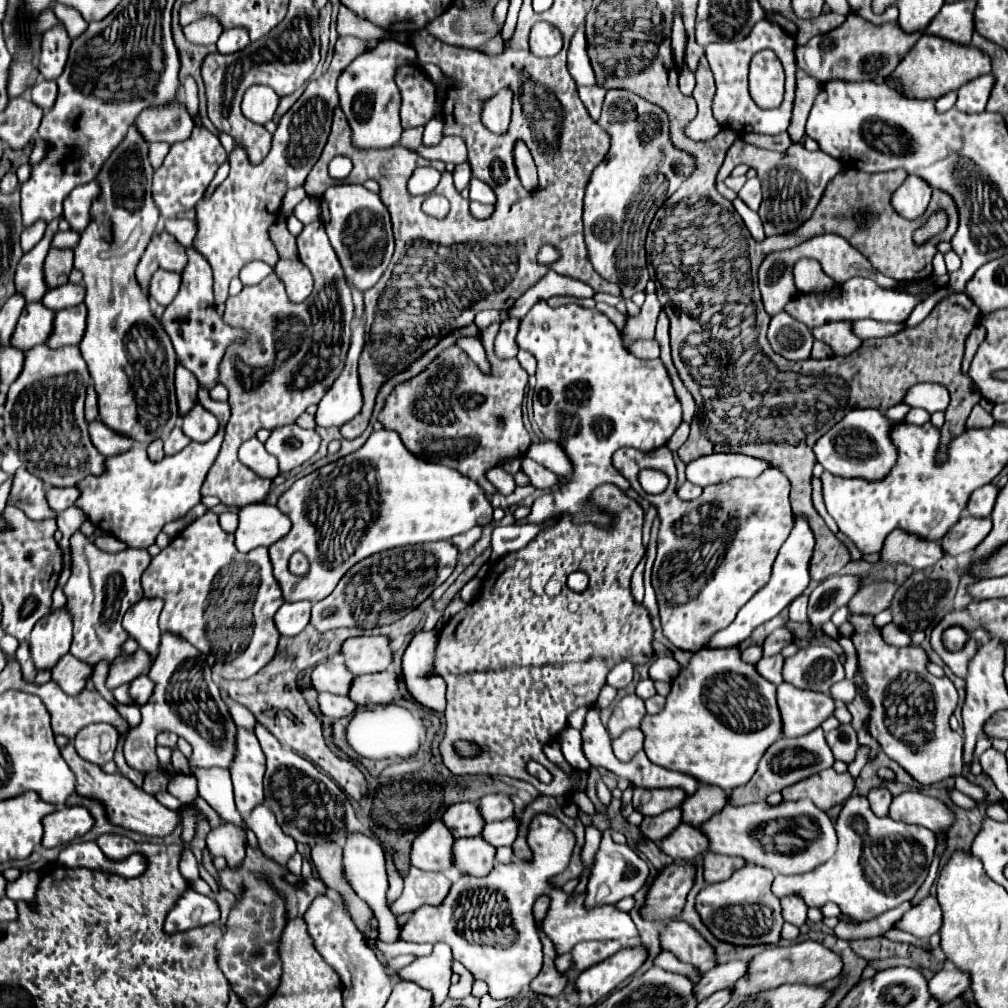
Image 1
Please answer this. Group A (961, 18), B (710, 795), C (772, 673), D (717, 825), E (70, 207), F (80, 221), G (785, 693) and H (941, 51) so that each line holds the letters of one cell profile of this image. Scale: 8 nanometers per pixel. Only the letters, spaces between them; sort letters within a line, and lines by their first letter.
A
B
C
D
E F
G
H

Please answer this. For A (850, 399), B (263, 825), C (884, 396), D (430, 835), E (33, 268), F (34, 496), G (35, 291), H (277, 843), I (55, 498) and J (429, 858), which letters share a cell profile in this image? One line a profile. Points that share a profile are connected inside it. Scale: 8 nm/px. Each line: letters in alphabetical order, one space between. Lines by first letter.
A C
B H
D J
E G
F
I

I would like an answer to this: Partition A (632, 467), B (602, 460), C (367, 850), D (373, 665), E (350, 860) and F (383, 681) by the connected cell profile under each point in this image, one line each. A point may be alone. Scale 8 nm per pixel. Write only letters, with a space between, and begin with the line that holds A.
A
B
C E
D
F

